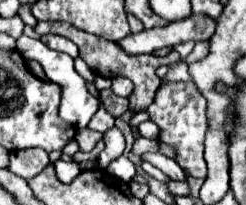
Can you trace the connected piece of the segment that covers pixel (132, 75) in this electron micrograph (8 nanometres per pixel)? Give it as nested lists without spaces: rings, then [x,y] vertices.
[[[37,22],[35,26],[35,32],[39,36],[43,34],[49,34],[49,32],[55,32],[55,34],[61,34],[69,40],[73,40],[79,48],[79,56],[87,62],[89,68],[93,68],[97,74],[101,76],[125,76],[129,78],[133,84],[135,84],[135,90],[133,94],[129,96],[129,110],[131,112],[143,112],[149,108],[149,104],[153,102],[155,98],[155,92],[159,88],[159,76],[155,74],[155,70],[161,66],[161,64],[173,64],[173,62],[179,62],[181,56],[179,52],[171,52],[167,56],[153,56],[153,54],[141,54],[141,56],[127,56],[115,42],[109,42],[105,38],[99,38],[99,36],[91,36],[89,32],[83,32],[79,28],[75,28],[73,24],[67,24],[67,22]]]

